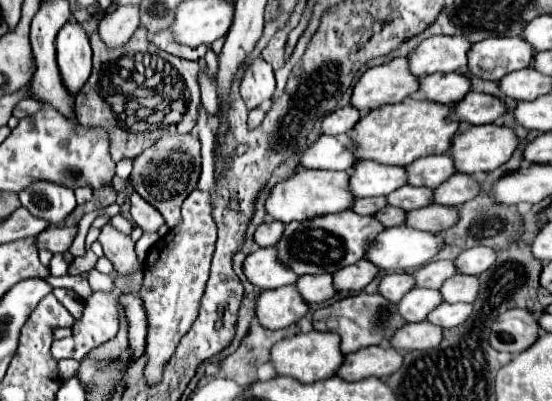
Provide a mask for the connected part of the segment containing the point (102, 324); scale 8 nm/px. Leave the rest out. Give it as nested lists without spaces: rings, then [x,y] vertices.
[[[115,278],[117,280],[117,288],[113,292],[93,292],[85,302],[83,302],[83,314],[81,318],[75,320],[73,324],[73,336],[69,338],[63,338],[63,340],[57,340],[53,342],[51,346],[51,354],[55,360],[61,360],[61,358],[75,358],[75,360],[81,360],[83,356],[87,356],[87,352],[91,352],[93,348],[101,346],[103,342],[115,338],[117,330],[119,330],[119,314],[117,314],[117,298],[129,290],[125,288],[125,284],[121,284],[123,278]]]

